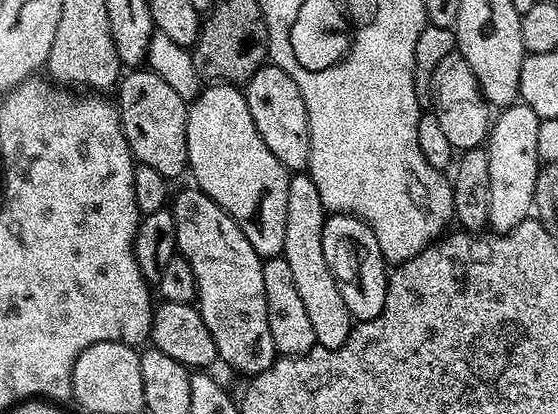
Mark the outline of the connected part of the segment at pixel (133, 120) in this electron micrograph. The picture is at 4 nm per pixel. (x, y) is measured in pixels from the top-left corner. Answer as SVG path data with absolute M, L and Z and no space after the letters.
M132 68L118 83L118 109L122 132L128 141L133 159L146 168L155 168L162 176L175 180L188 170L188 145L186 144L186 120L189 103L162 76L147 68Z

